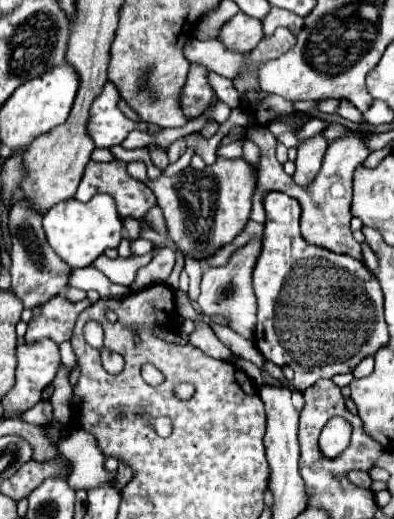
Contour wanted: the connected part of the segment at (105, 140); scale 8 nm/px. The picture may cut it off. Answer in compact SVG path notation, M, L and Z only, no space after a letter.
M106 82L102 94L94 100L90 108L90 124L88 134L92 136L98 148L110 148L114 144L122 144L122 140L132 132L140 130L150 136L160 134L162 128L150 122L134 122L130 120L118 106L120 90L114 82Z

